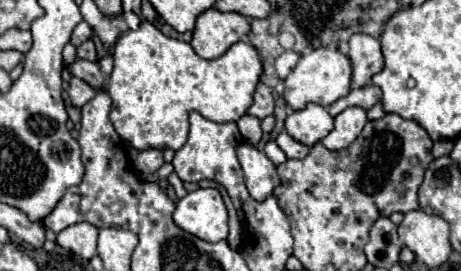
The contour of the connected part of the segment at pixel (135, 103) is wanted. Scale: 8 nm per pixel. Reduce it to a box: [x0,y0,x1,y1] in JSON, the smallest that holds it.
[108,20,262,150]

